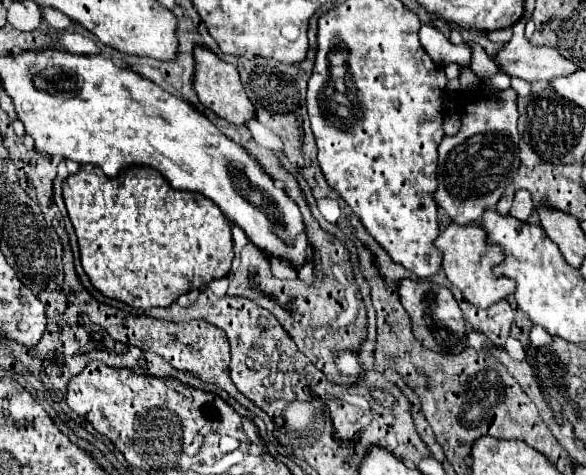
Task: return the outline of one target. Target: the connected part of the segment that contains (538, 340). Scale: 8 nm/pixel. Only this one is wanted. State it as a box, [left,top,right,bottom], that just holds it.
[529,325,552,347]

